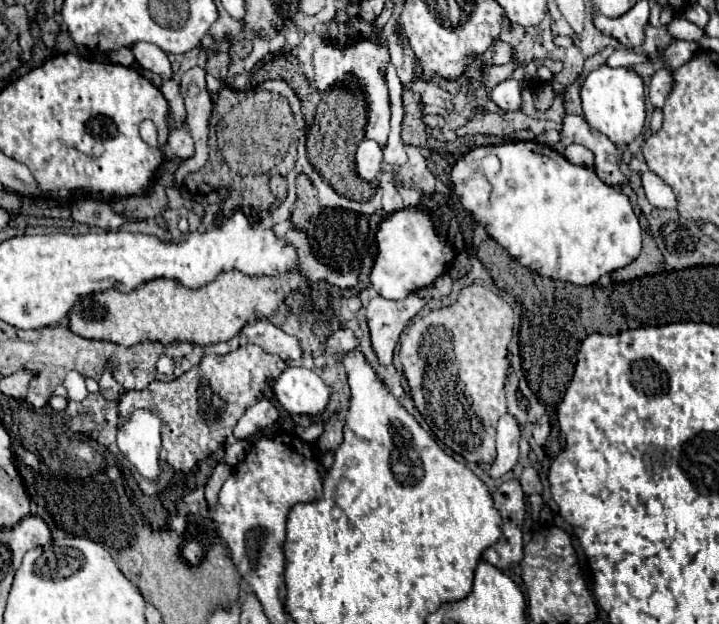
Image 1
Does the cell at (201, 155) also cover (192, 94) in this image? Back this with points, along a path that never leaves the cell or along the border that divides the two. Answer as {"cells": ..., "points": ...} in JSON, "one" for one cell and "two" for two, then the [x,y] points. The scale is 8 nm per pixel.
{"cells":"one","points":[[201,125]]}

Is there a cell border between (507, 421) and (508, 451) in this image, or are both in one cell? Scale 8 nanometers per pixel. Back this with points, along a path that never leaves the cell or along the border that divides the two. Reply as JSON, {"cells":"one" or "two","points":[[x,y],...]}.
{"cells":"one","points":[[504,436]]}

